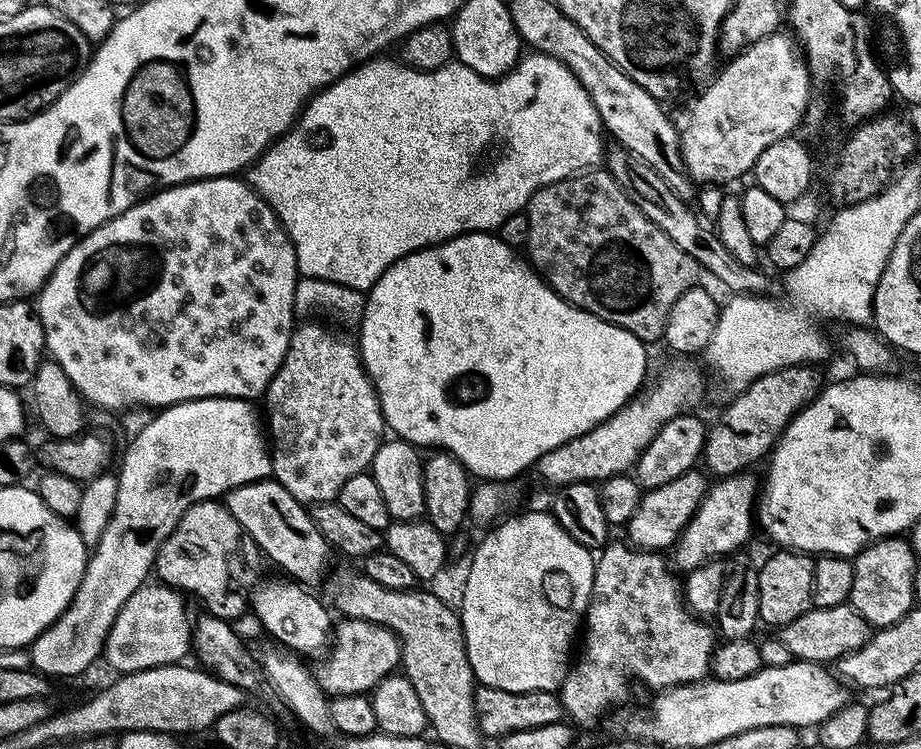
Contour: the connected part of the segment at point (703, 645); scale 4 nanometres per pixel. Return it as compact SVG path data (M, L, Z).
M624 542L609 543L595 557L596 573L592 593L582 621L584 649L580 657L578 652L571 661L558 689L563 715L573 725L592 724L602 719L611 708L618 707L628 696L628 679L632 675L636 675L651 690L663 690L676 688L680 684L698 684L711 673L712 654L718 647L717 633L707 619L690 611L684 602L677 573L670 567L669 561L665 557L664 561L662 557L660 552L650 552Z

